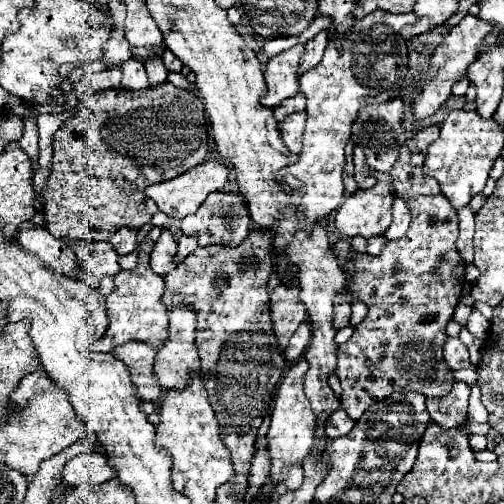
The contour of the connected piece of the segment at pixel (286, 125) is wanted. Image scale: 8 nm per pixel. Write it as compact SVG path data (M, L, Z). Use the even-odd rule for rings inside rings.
M293 113L289 117L285 117L283 121L279 121L279 133L283 143L287 145L287 149L291 153L299 153L301 149L301 139L303 139L303 121L305 121L305 113Z

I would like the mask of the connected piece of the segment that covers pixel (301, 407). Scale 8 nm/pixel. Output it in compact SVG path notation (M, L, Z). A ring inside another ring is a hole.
M301 357L297 363L293 363L287 369L287 373L285 373L285 377L277 389L275 407L273 407L273 415L271 415L271 427L265 435L267 449L269 449L269 461L271 461L269 477L273 483L285 483L289 479L289 471L295 467L301 467L303 459L313 449L315 415L313 415L313 409L311 409L305 393L303 393L305 373L307 373L307 361Z

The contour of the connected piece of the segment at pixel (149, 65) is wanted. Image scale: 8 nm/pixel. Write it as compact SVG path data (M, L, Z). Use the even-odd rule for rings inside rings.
M161 55L147 57L147 59L143 61L143 65L145 65L145 71L147 71L147 75L149 75L149 83L151 83L151 85L157 85L157 83L167 81L167 69L165 69L165 65L163 65Z

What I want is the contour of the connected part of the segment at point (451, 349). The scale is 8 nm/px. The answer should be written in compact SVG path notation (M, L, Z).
M449 337L447 339L447 345L445 345L445 361L447 365L457 371L457 369L467 369L471 363L469 363L469 353L467 353L467 347L459 341L459 337Z

